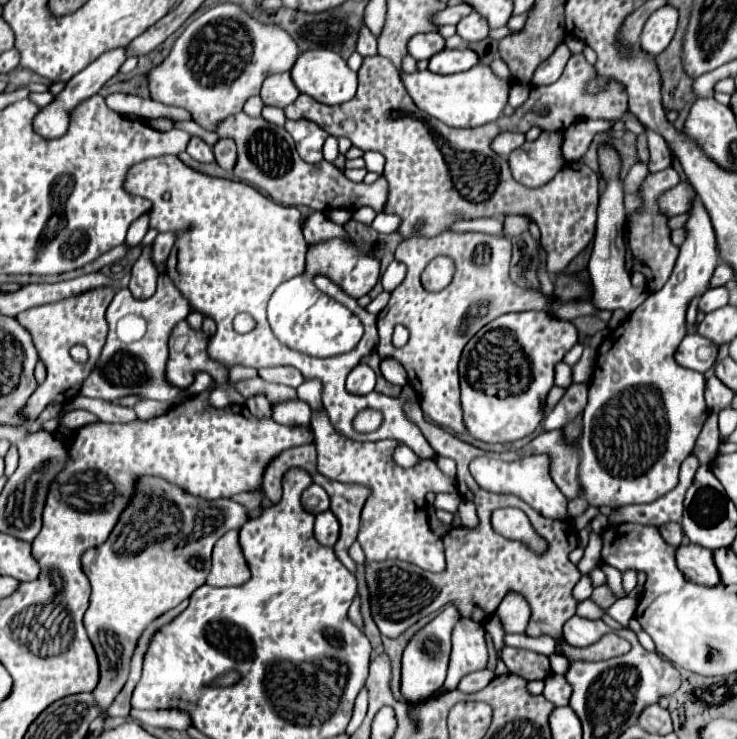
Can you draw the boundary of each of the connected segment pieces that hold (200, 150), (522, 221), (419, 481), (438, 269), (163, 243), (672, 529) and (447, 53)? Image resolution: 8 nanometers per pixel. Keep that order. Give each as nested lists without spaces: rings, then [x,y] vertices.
[[[193,137],[193,139],[189,141],[187,153],[189,153],[195,161],[199,161],[199,163],[213,163],[213,161],[215,161],[211,147],[209,147],[205,141],[201,141],[199,137]]]
[[[509,215],[503,219],[505,221],[505,235],[513,237],[513,235],[521,235],[529,229],[529,225],[533,223],[531,217],[523,217],[523,215]]]
[[[325,413],[311,417],[313,443],[317,447],[317,469],[325,477],[339,483],[353,483],[369,487],[371,495],[365,501],[361,513],[361,529],[357,541],[361,543],[367,561],[399,559],[409,561],[425,571],[439,573],[445,569],[443,541],[431,533],[425,495],[434,493],[457,493],[457,481],[443,475],[433,459],[425,459],[413,469],[403,469],[395,463],[393,453],[398,442],[393,439],[361,443],[337,435]]]
[[[435,257],[423,271],[421,281],[427,291],[441,291],[453,279],[453,259],[451,257]]]
[[[159,233],[151,245],[151,261],[155,265],[155,269],[159,269],[161,265],[165,265],[167,257],[169,257],[169,251],[175,243],[175,237],[173,233]]]
[[[667,523],[667,525],[663,525],[663,527],[659,527],[659,531],[661,531],[661,535],[663,535],[663,539],[669,543],[669,545],[673,545],[673,547],[679,547],[681,543],[683,543],[683,529],[681,529],[681,525],[679,523]]]
[[[443,49],[441,53],[429,59],[429,71],[451,75],[451,73],[467,71],[477,63],[479,63],[479,55],[471,49]]]

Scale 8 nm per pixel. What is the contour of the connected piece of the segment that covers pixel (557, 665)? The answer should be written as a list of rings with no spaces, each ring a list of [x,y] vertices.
[[[553,653],[553,655],[549,657],[549,661],[551,661],[551,669],[553,669],[555,673],[561,673],[561,675],[565,675],[565,673],[569,671],[569,661],[567,661],[563,655],[557,655],[557,653]]]

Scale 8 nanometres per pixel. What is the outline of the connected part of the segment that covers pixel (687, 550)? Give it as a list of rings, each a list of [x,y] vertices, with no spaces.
[[[683,543],[677,549],[677,567],[685,575],[685,579],[697,585],[717,587],[721,583],[721,575],[717,573],[717,567],[713,565],[713,551],[705,547]]]

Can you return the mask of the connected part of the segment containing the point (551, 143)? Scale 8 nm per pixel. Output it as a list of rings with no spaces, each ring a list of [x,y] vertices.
[[[543,131],[535,141],[525,141],[521,147],[517,147],[511,155],[509,155],[509,165],[511,165],[511,173],[515,175],[515,181],[519,181],[521,185],[529,187],[529,189],[537,189],[547,185],[565,165],[563,159],[563,137],[559,131]]]

